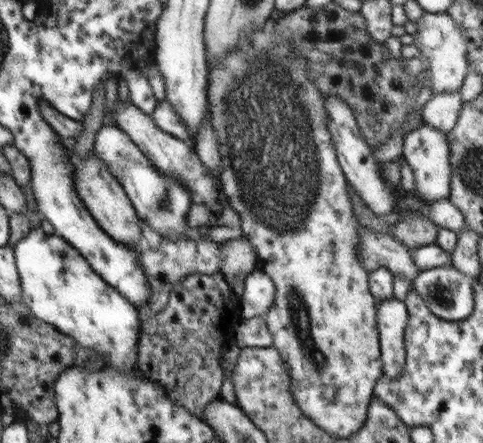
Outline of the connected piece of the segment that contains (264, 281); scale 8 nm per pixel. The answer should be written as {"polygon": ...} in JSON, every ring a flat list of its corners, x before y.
{"polygon":[[261,267,252,271,245,281,244,295,241,301,242,317,265,318,274,304,276,287]]}

